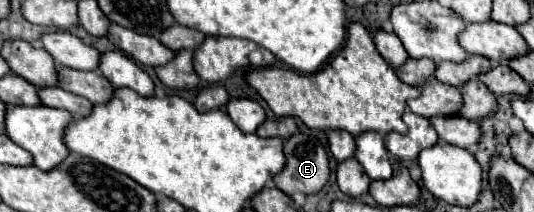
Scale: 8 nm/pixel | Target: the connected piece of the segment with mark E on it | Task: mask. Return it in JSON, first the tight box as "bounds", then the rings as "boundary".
{"bounds":[276,134,330,196],"boundary":[[[294,134],[284,142],[286,166],[278,178],[276,188],[288,196],[302,192],[306,196],[318,194],[330,178],[330,160],[324,146],[308,134]]]}

